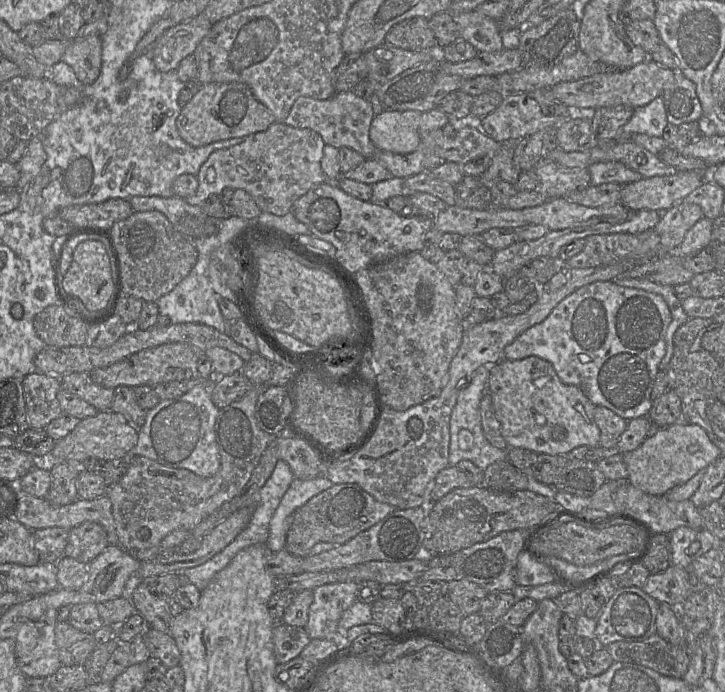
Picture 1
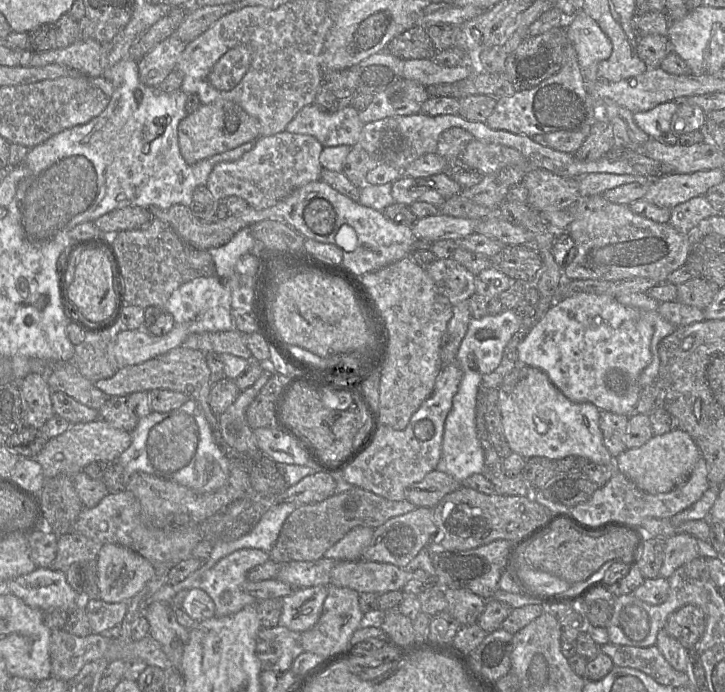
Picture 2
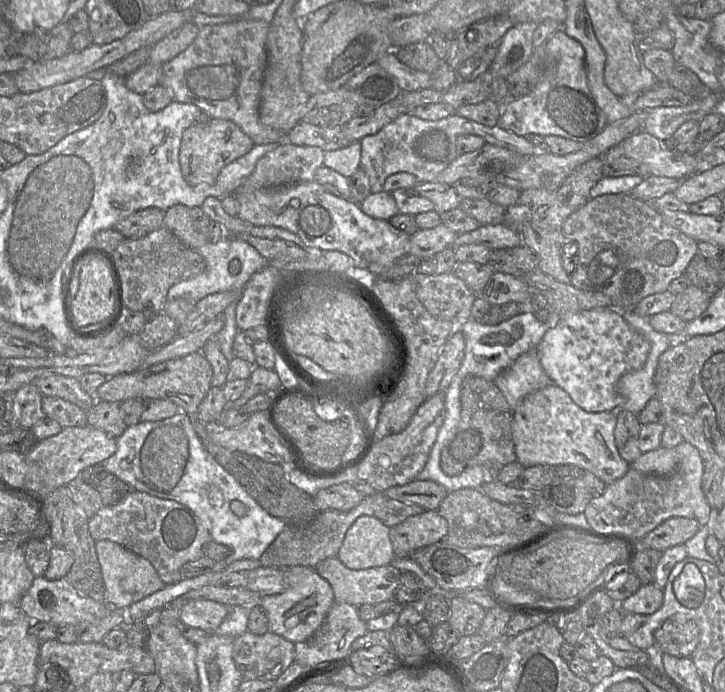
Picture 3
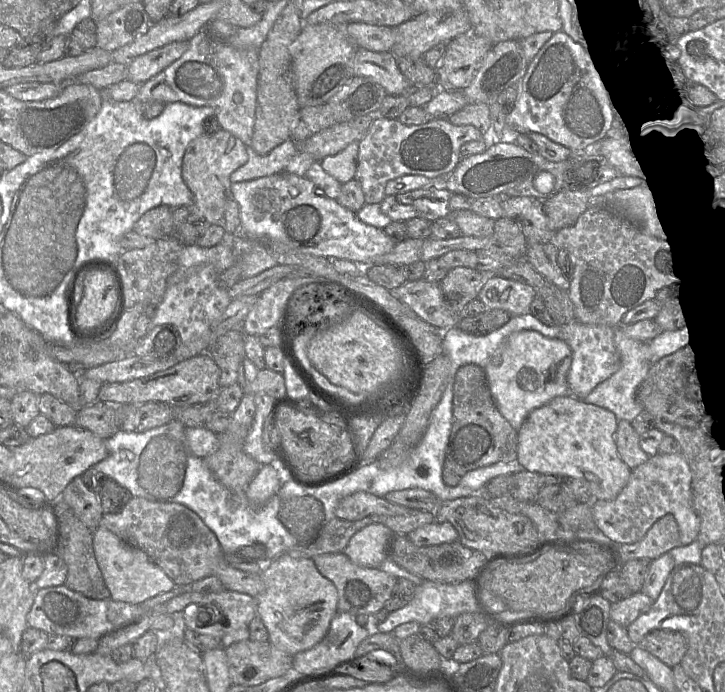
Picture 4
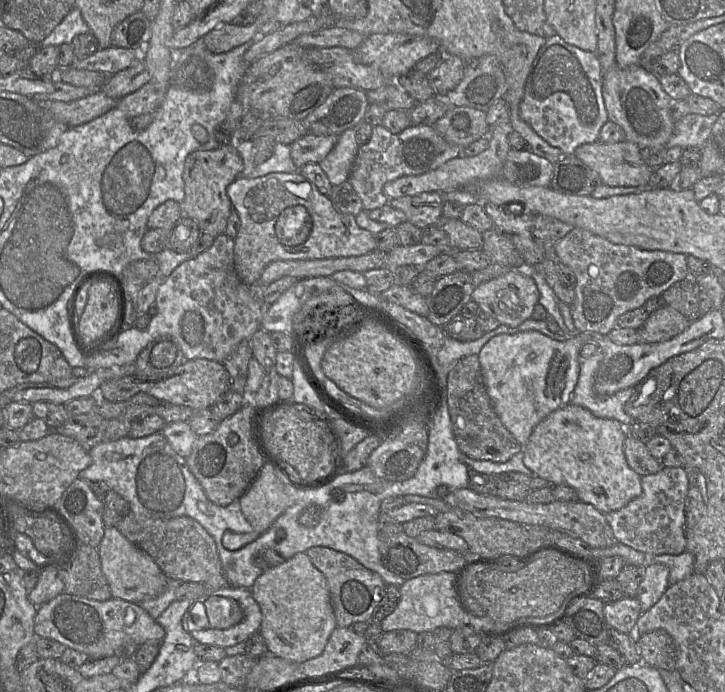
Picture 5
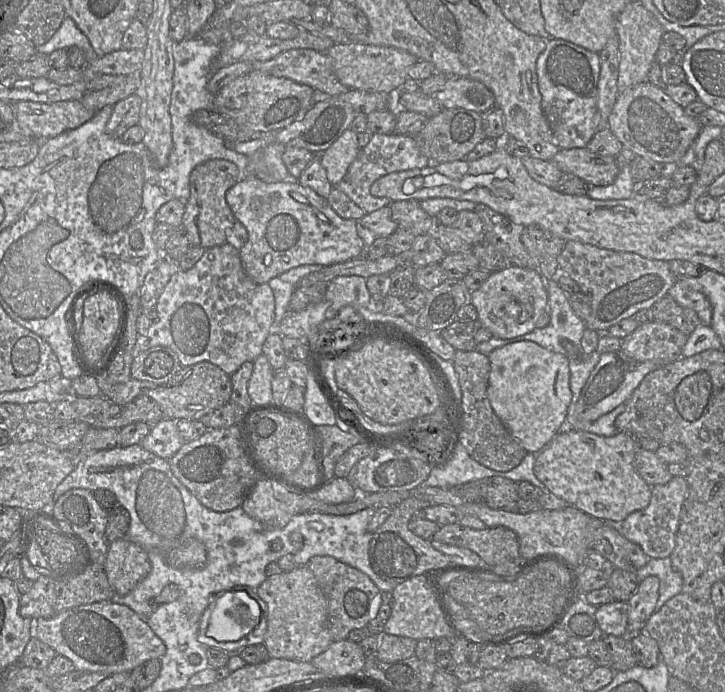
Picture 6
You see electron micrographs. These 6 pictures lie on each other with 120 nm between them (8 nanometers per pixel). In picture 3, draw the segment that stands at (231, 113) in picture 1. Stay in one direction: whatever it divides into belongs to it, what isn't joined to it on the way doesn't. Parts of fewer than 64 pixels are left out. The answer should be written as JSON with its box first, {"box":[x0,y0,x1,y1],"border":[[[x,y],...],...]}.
{"box":[179,118,254,185],"border":[[[210,118],[205,123],[194,123],[183,132],[179,162],[182,176],[190,185],[216,182],[223,167],[250,151],[254,143],[235,123],[225,119]]]}

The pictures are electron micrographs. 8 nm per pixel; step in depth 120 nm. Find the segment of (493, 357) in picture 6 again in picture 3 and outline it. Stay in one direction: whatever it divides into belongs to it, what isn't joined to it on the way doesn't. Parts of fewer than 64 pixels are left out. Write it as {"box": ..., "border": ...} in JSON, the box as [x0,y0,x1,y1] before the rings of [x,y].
{"box":[494,350,552,410],"border":[[[535,350],[519,356],[494,380],[510,408],[514,410],[522,400],[552,382],[543,370]]]}

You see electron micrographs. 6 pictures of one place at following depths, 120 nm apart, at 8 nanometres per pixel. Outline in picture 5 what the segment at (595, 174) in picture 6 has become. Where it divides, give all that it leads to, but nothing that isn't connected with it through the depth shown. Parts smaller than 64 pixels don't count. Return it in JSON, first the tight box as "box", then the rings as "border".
{"box":[574,140,654,187],"border":[[[628,140],[617,143],[602,143],[596,141],[577,147],[574,155],[590,169],[597,172],[604,185],[612,187],[648,187],[654,170],[644,162],[640,150],[641,148],[637,144]]]}

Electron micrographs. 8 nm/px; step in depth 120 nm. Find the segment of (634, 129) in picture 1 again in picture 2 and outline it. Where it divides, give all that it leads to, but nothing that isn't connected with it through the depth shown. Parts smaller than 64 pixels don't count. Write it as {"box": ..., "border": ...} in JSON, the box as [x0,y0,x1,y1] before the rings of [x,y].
{"box":[633,101,677,142],"border":[[[668,101],[645,111],[633,113],[634,122],[650,138],[663,142],[663,134],[670,132],[670,124],[677,110],[676,101]]]}

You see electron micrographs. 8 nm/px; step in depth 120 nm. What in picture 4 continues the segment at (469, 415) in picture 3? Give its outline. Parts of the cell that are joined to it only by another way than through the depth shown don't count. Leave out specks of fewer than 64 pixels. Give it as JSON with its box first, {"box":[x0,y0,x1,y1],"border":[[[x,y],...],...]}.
{"box":[442,364,517,487],"border":[[[465,364],[456,372],[453,384],[452,430],[446,447],[442,470],[442,480],[450,487],[459,484],[469,471],[493,465],[498,462],[511,462],[517,459],[517,431],[498,410],[490,392],[487,376],[482,367]]]}

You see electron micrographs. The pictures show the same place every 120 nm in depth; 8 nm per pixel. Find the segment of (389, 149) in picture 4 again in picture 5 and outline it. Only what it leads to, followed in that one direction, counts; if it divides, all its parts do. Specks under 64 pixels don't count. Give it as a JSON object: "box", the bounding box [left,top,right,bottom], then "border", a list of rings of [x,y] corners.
{"box":[348,125,463,211],"border":[[[377,125],[372,127],[370,139],[359,145],[348,182],[361,199],[363,209],[371,211],[389,202],[383,193],[386,183],[401,176],[420,175],[435,170],[461,154],[463,149],[446,142],[432,125],[411,125],[397,134],[383,125]]]}

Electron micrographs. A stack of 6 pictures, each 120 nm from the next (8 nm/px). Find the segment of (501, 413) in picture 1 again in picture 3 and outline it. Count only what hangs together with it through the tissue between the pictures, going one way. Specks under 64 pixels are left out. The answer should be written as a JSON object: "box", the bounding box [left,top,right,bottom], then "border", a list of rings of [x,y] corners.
{"box":[512,383,630,485],"border":[[[551,383],[526,396],[513,410],[512,439],[517,461],[524,468],[574,465],[593,473],[606,485],[611,484],[630,469],[617,450],[615,425],[615,412],[586,412],[564,390]]]}

